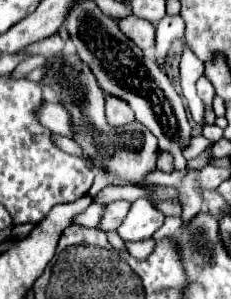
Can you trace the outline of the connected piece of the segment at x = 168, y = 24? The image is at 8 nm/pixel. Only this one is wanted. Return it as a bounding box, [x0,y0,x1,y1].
[156,16,184,64]

